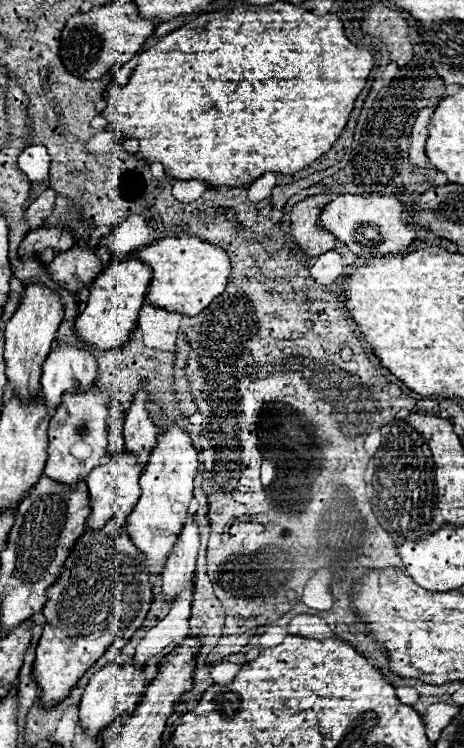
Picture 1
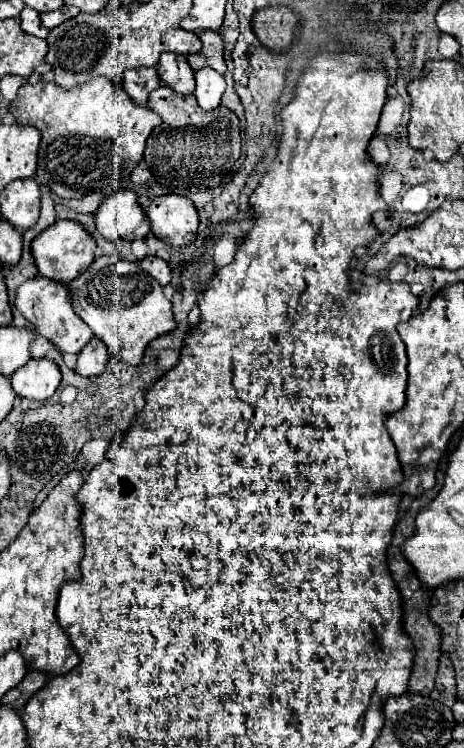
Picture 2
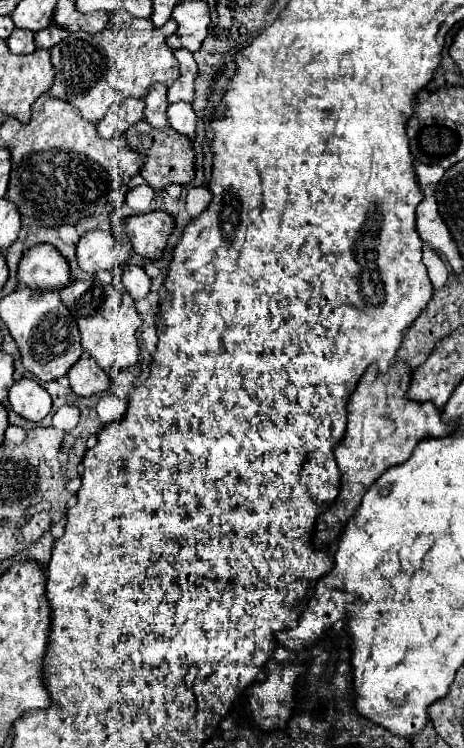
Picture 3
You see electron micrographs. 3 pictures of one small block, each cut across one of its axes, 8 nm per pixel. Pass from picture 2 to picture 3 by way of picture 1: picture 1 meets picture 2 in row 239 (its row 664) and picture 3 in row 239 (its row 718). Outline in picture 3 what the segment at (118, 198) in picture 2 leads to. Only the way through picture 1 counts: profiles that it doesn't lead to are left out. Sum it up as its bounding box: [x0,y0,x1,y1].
[76,230,130,274]

